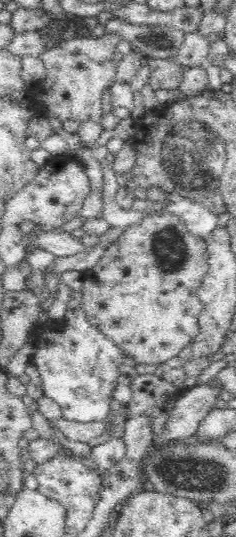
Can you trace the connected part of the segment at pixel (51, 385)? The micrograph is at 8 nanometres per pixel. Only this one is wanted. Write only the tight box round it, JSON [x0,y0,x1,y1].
[32,288,126,423]

